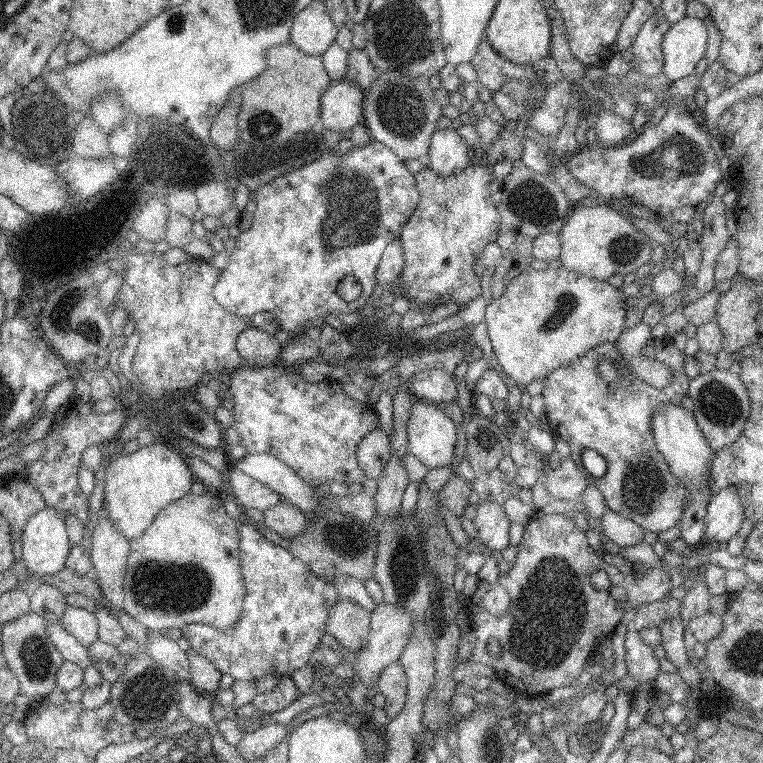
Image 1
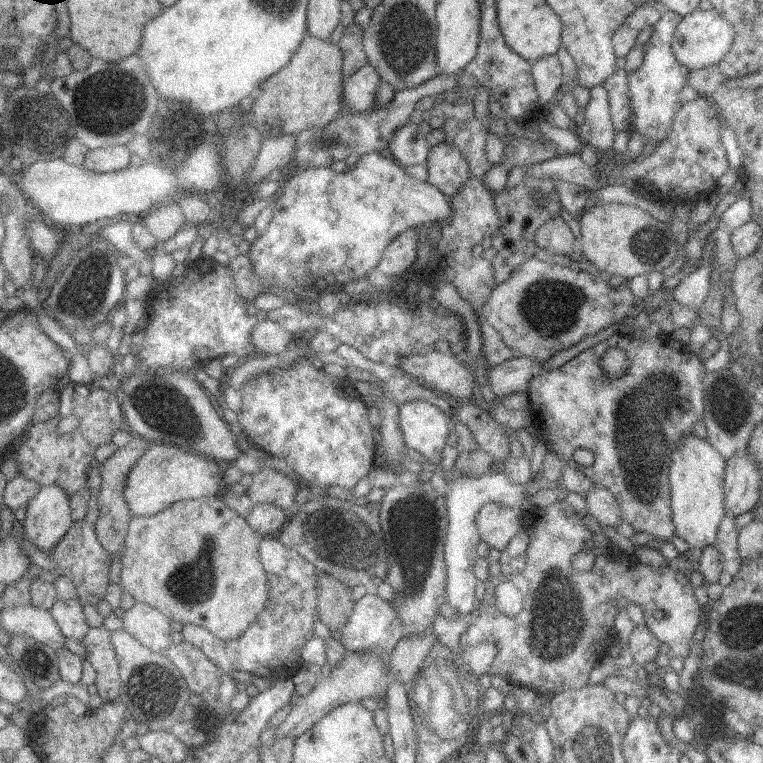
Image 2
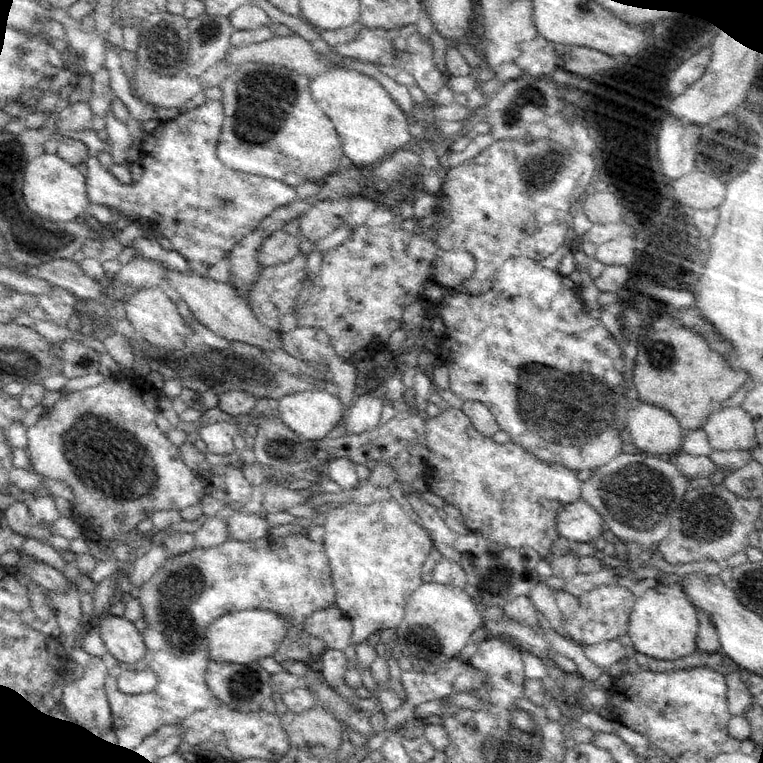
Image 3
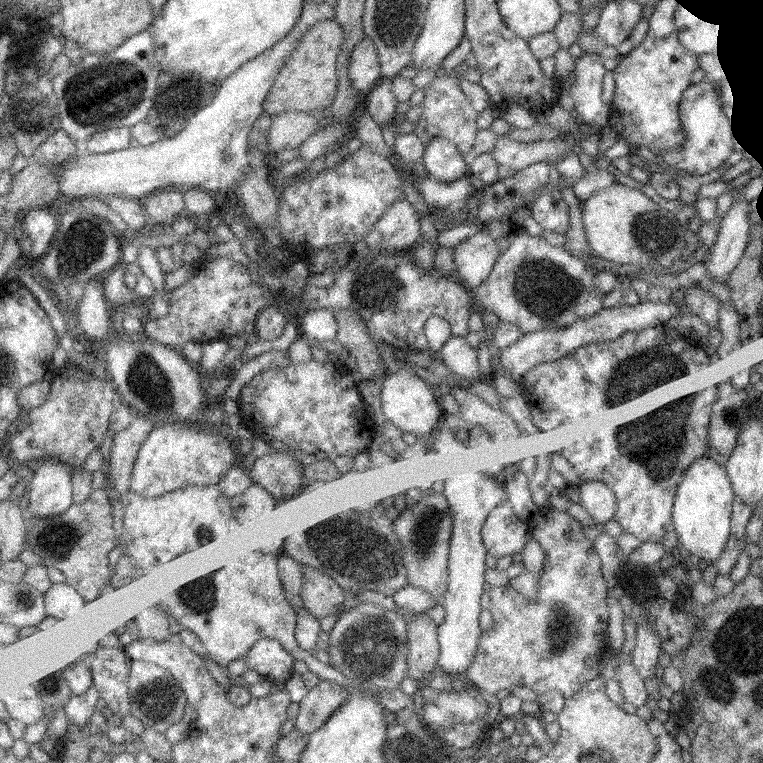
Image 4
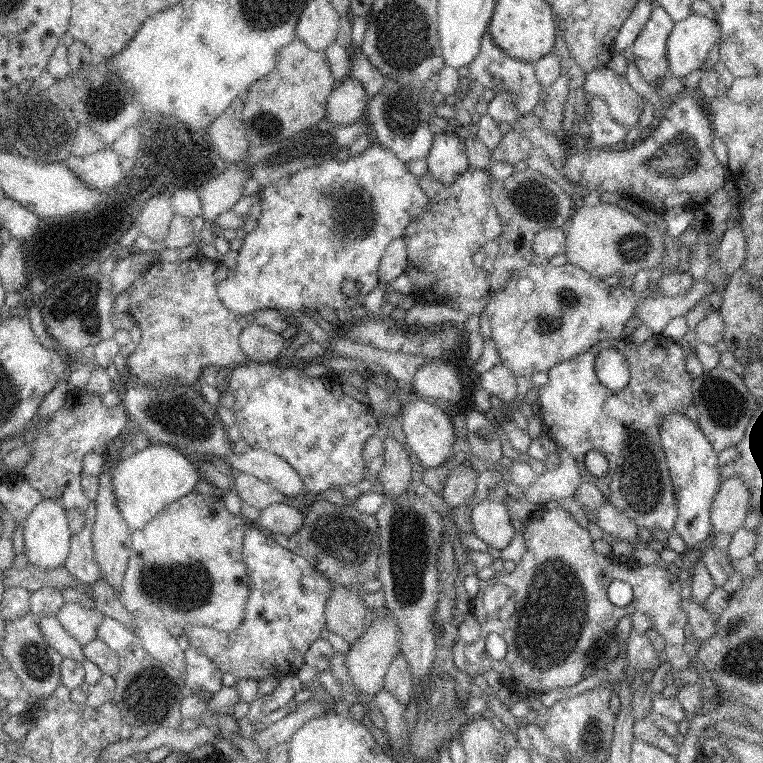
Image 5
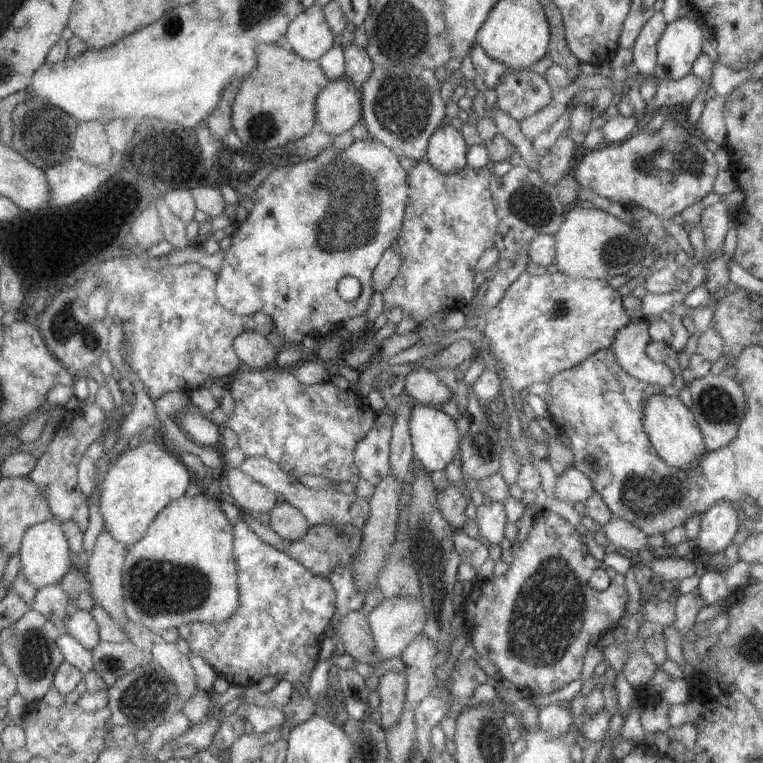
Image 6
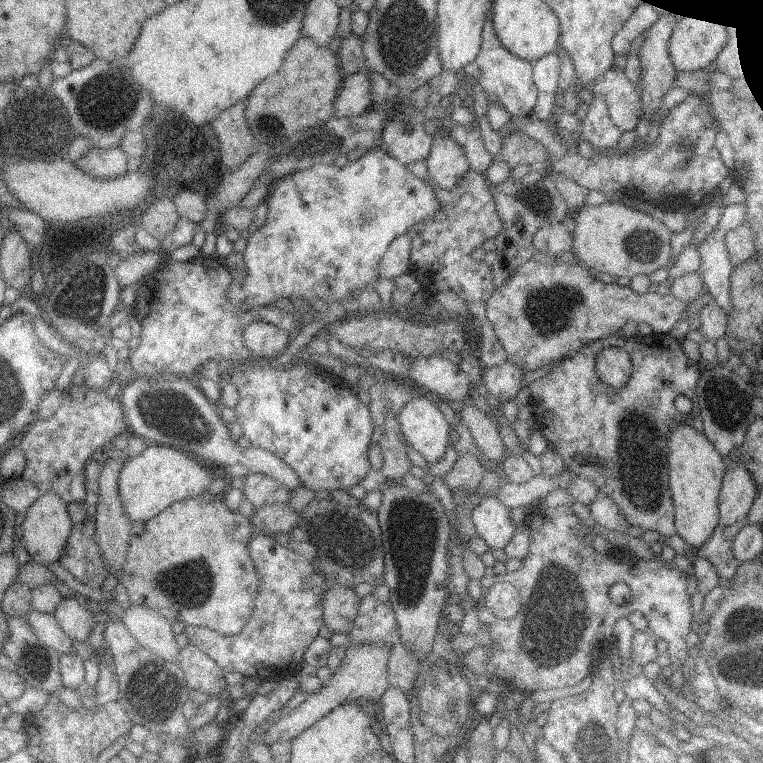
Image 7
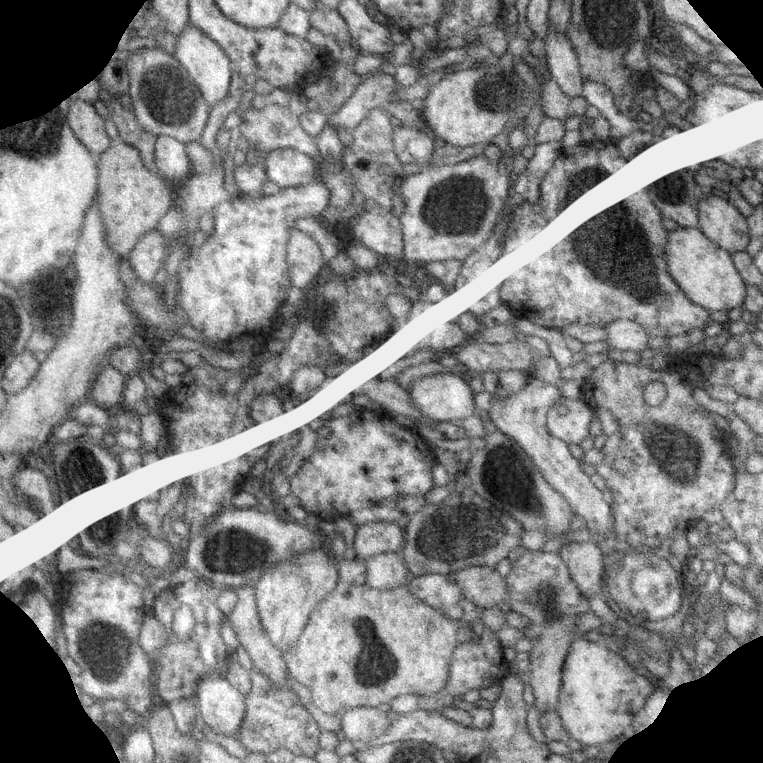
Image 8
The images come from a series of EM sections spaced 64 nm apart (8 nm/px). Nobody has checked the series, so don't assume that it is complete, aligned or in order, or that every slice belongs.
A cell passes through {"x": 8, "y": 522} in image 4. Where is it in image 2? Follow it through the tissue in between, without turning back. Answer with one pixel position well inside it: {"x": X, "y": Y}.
{"x": 8, "y": 563}

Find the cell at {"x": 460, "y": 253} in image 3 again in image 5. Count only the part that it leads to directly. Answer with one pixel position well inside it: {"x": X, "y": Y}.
{"x": 261, "y": 344}

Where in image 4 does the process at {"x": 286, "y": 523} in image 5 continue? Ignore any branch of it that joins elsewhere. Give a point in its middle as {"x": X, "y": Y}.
{"x": 256, "y": 509}

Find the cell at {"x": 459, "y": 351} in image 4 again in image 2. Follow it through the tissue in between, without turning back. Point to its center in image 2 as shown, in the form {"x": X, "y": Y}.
{"x": 445, "y": 373}

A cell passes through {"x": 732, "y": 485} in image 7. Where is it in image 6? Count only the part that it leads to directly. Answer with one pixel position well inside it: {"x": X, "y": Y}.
{"x": 720, "y": 524}

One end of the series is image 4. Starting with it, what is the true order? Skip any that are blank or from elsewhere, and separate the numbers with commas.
4, 8, 2, 7, 5, 1, 6, 3

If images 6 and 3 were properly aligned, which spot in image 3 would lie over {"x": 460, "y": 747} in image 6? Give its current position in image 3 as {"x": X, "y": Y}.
{"x": 11, "y": 330}

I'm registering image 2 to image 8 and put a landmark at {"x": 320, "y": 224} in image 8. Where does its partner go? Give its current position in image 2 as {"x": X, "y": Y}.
{"x": 436, "y": 236}

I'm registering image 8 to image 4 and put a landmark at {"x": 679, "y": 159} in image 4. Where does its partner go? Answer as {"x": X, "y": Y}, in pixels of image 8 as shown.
{"x": 470, "y": 18}

